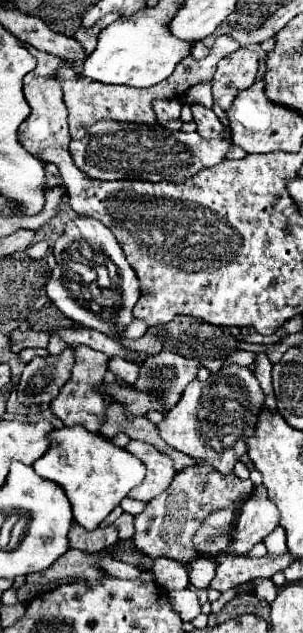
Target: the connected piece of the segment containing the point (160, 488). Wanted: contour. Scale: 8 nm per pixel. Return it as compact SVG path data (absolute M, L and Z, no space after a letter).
M130 441L126 445L126 449L130 453L134 453L138 459L142 459L142 463L148 469L146 479L138 487L134 487L128 493L128 497L148 503L156 495L164 493L168 489L168 485L172 483L172 479L176 475L176 469L172 467L172 459L168 459L168 455L160 455L160 451L156 451L156 447L152 447L148 443L140 443L140 441Z

